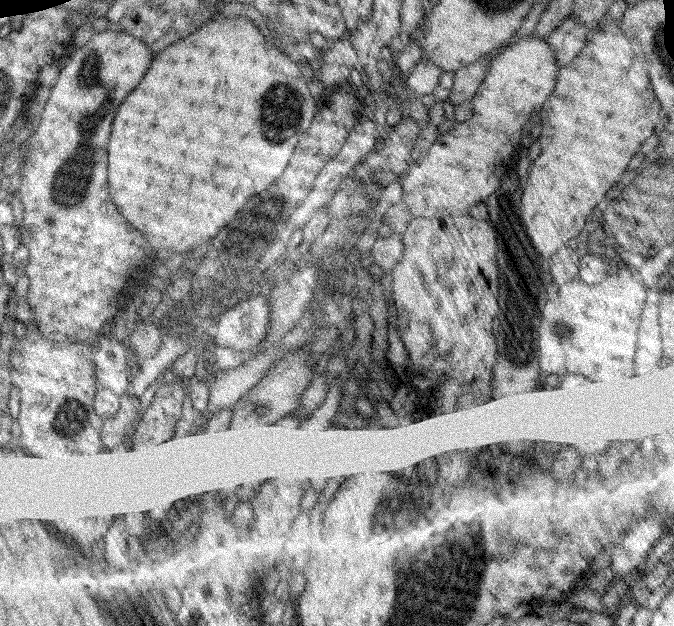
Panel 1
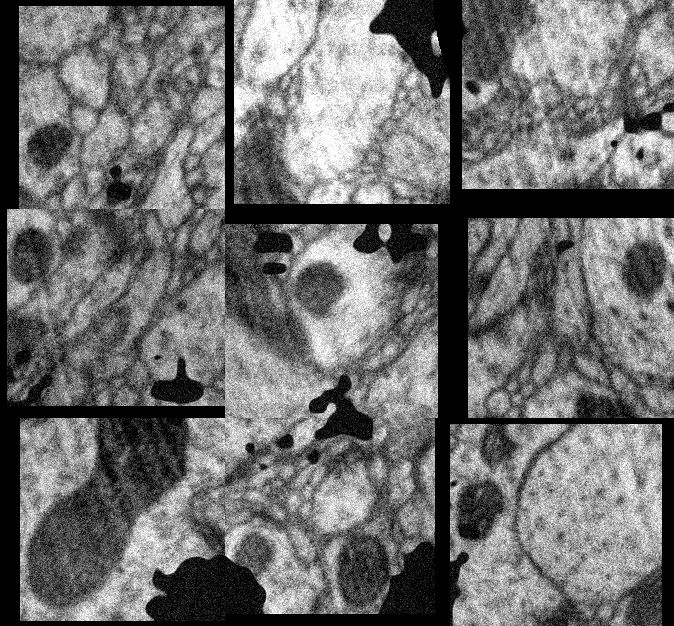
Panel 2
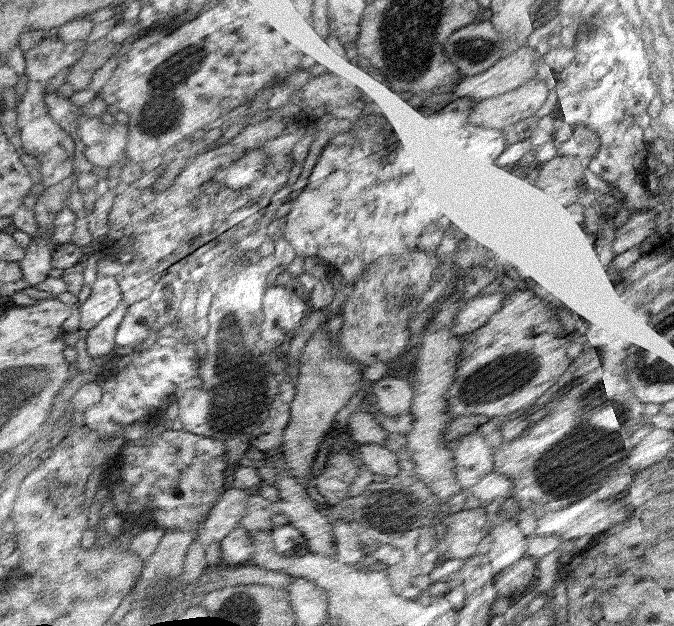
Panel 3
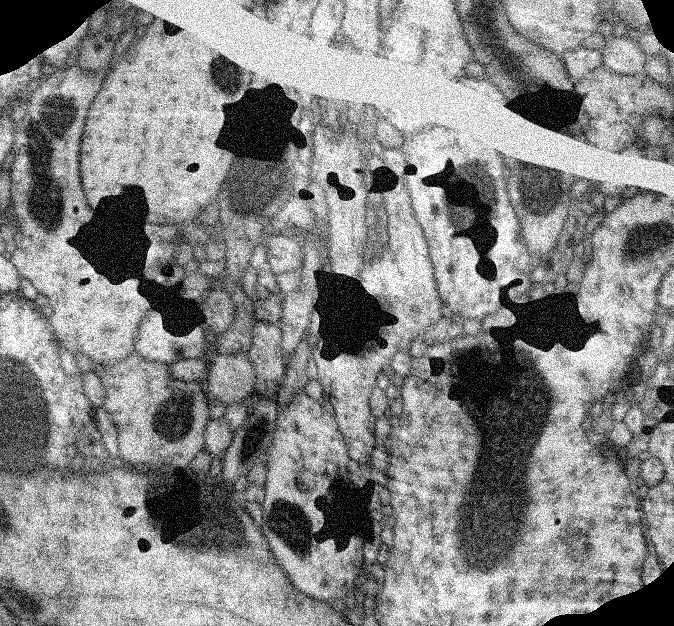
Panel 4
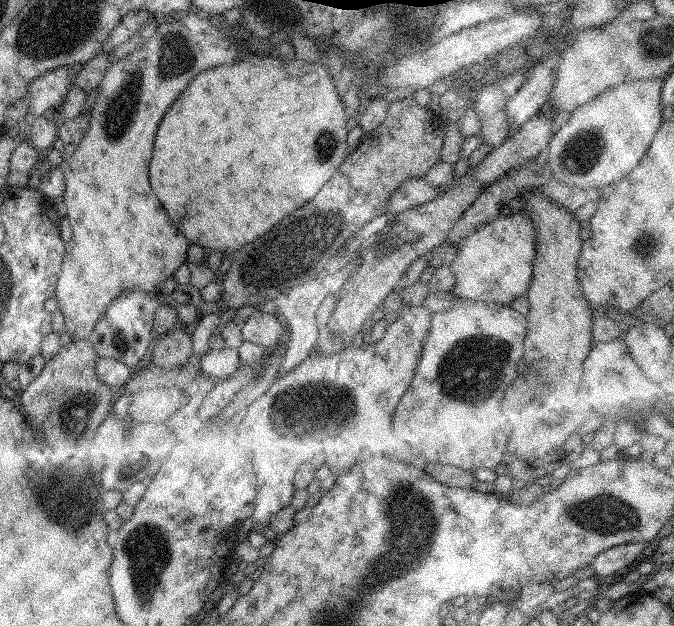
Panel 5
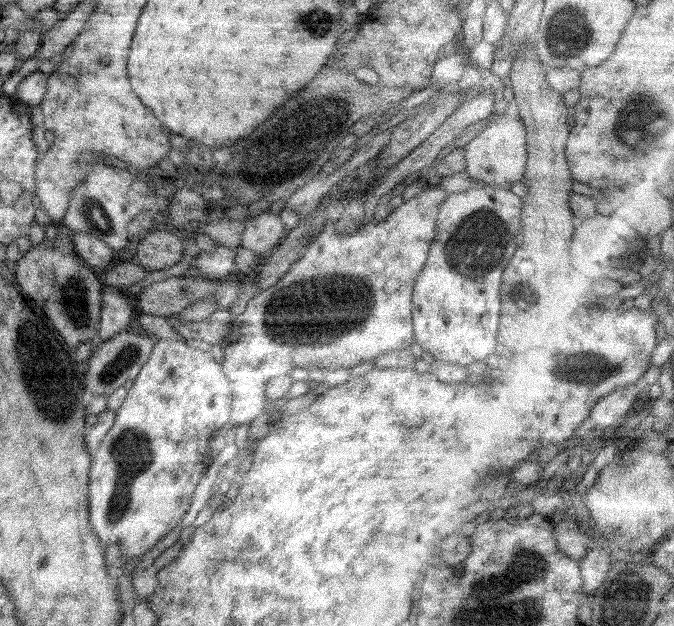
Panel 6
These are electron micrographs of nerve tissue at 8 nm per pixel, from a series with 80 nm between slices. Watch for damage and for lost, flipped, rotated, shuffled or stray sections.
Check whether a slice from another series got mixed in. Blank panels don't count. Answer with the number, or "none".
3

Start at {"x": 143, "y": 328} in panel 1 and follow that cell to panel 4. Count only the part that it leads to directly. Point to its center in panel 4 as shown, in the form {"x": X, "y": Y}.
{"x": 218, "y": 308}

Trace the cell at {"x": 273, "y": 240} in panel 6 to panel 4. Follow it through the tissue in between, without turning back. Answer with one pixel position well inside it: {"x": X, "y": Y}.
{"x": 285, "y": 252}

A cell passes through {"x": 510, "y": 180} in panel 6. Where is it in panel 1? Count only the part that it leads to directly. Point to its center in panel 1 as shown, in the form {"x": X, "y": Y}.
{"x": 465, "y": 167}

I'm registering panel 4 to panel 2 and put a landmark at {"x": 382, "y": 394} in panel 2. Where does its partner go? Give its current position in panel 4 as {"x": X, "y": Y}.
{"x": 388, "y": 618}

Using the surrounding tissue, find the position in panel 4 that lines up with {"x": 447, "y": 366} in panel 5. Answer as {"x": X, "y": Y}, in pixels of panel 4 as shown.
{"x": 453, "y": 212}

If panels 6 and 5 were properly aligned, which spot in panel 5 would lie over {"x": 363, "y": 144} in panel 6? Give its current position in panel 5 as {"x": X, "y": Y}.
{"x": 356, "y": 257}

